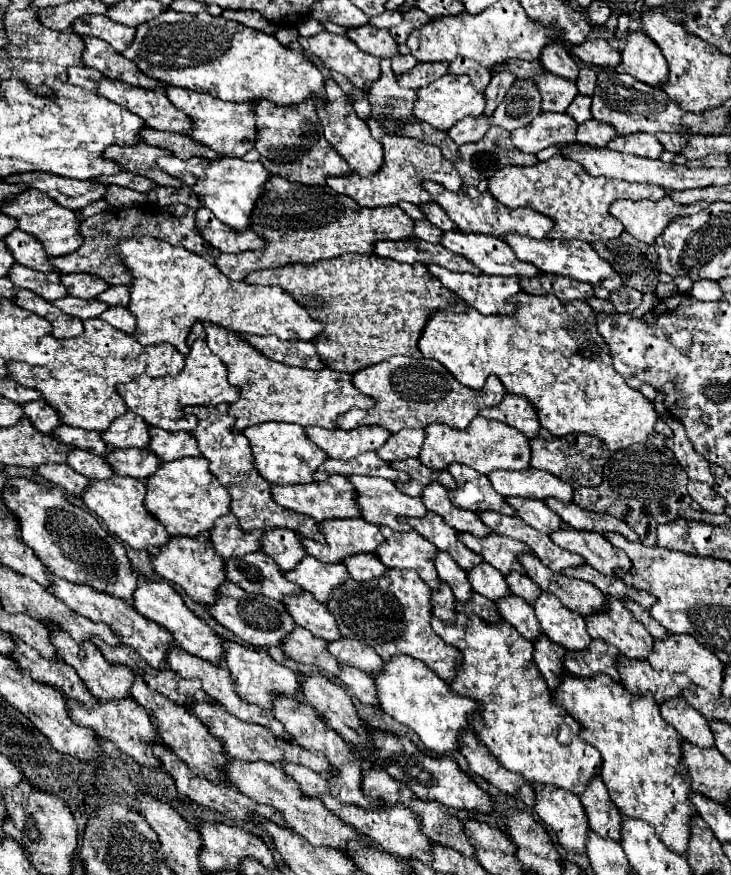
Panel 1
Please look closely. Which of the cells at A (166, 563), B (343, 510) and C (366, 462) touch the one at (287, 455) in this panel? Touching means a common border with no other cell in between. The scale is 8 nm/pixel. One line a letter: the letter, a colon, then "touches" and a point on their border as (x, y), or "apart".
A: apart
B: touches (292, 484)
C: touches (318, 468)

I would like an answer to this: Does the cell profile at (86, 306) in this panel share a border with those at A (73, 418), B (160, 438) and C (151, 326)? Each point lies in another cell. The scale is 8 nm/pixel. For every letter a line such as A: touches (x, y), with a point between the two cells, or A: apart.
A: touches (91, 318)
B: apart
C: apart

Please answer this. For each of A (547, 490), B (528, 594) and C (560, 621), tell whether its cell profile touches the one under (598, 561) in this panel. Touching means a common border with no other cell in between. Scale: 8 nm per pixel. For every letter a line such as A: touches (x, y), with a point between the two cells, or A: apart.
A: apart
B: apart
C: apart

